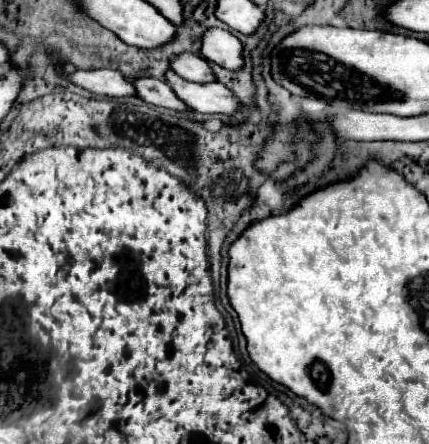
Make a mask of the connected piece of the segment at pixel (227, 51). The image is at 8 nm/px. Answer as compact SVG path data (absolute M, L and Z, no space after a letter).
M210 29L202 41L202 55L206 61L218 63L224 69L238 71L244 67L242 41L224 29Z

